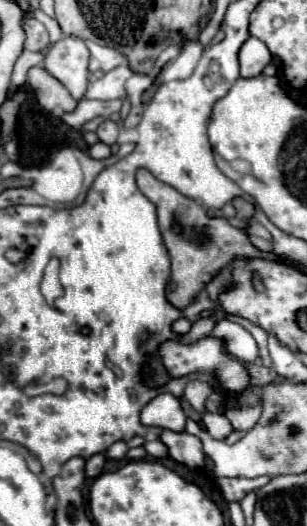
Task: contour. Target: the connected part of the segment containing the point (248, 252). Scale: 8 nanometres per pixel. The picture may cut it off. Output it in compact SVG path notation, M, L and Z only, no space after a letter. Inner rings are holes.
M147 169L137 171L137 185L141 193L157 205L159 229L163 243L171 257L171 279L167 283L167 301L177 309L185 309L205 283L223 267L227 267L235 257L263 257L259 249L249 243L245 231L233 227L227 219L209 219L207 211L197 205L193 199L181 195L171 185L157 181Z

